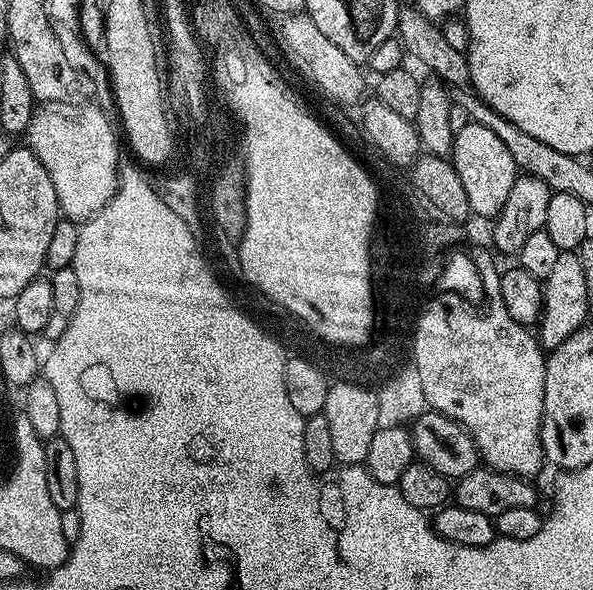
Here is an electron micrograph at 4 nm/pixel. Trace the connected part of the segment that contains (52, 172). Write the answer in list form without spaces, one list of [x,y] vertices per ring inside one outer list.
[[[41,106],[36,109],[29,123],[27,133],[27,146],[43,162],[43,170],[51,178],[51,186],[55,188],[57,195],[57,207],[64,219],[74,222],[84,222],[97,216],[111,202],[111,198],[117,192],[117,181],[123,167],[121,161],[121,148],[117,145],[119,132],[113,124],[97,108],[81,106],[76,110],[70,110],[65,106]]]

